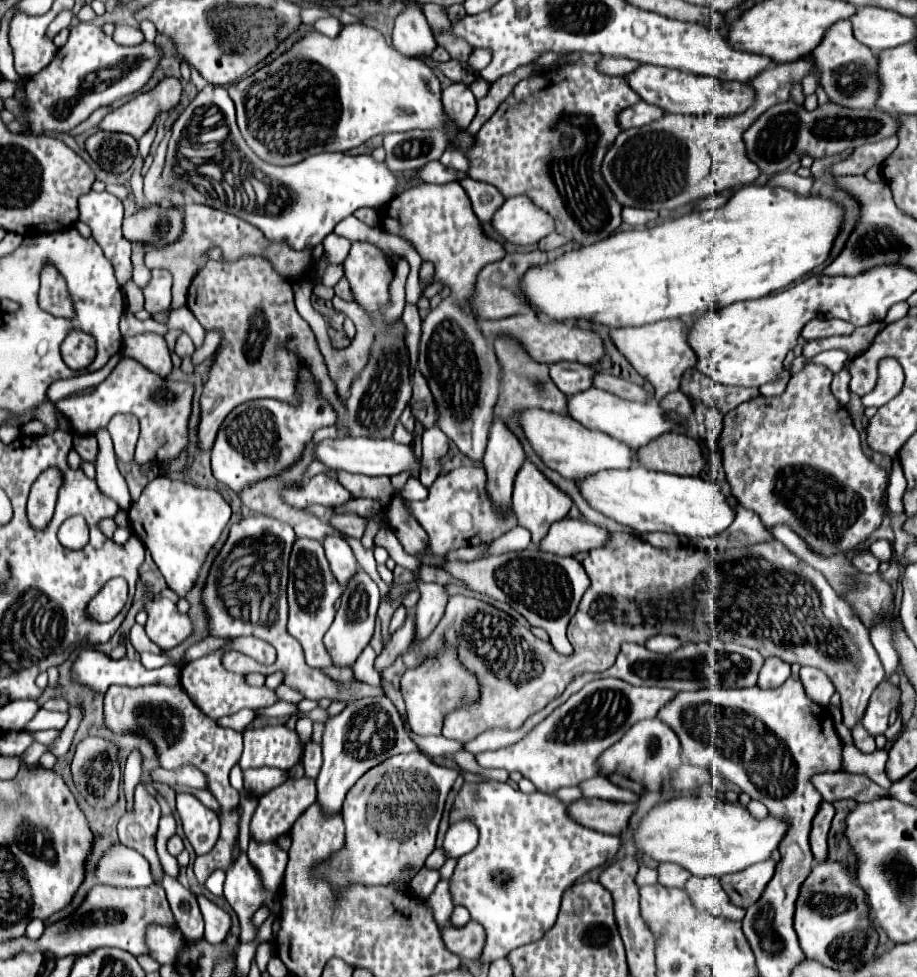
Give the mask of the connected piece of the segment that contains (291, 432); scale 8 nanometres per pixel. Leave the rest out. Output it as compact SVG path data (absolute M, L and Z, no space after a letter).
M303 378L299 384L299 396L299 406L289 406L279 400L251 400L237 406L225 418L225 424L221 426L211 448L213 476L221 484L239 494L259 480L279 476L301 460L307 444L313 440L313 434L317 430L335 424L335 416L329 404L315 398L317 390L313 382Z

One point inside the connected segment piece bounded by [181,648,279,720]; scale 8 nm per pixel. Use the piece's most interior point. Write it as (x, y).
(217, 692)

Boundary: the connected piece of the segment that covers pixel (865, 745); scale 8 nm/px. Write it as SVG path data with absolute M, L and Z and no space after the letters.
M855 724L855 728L851 730L853 732L853 738L855 738L855 746L861 750L861 752L873 752L875 750L875 740L873 736L863 728L863 724Z

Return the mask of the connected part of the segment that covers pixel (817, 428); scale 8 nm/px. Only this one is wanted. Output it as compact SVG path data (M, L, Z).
M809 364L809 366L805 366L799 374L791 376L791 380L789 380L787 390L783 392L783 396L773 396L773 398L757 396L753 400L747 400L745 404L739 404L731 412L727 412L725 414L725 422L723 422L723 432L721 432L721 438L719 438L721 452L723 452L725 474L727 474L727 480L731 484L731 492L737 498L737 502L743 508L747 508L747 510L753 510L767 528L777 526L777 524L789 526L793 532L797 532L801 536L801 540L805 540L805 544L813 552L817 552L819 556L827 556L827 558L835 556L835 554L851 554L851 552L859 550L859 544L863 544L881 526L883 516L887 512L883 498L885 498L885 490L889 486L889 472L883 466L877 466L871 458L865 456L865 452L861 448L859 432L855 430L849 412L831 394L831 390L829 390L831 378L833 378L833 372L829 368L825 368L825 366L821 366L821 364Z

